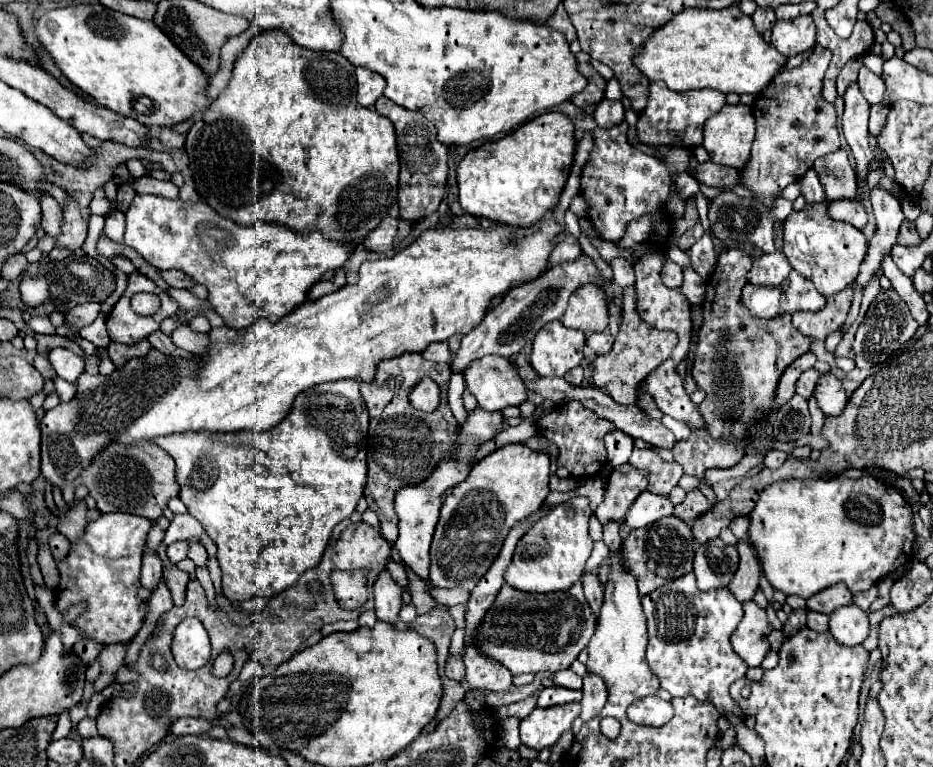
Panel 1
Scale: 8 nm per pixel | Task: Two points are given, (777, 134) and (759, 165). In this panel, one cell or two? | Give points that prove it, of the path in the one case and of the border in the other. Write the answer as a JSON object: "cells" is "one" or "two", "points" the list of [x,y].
{"cells":"one","points":[[765,150]]}

